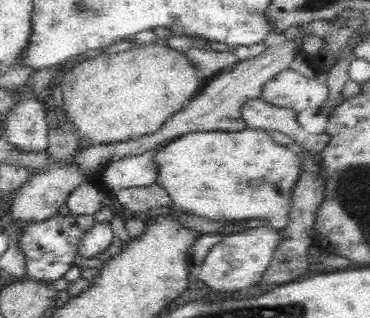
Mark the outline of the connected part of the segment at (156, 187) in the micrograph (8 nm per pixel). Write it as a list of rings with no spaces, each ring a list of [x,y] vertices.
[[[158,183],[149,184],[147,187],[120,189],[116,192],[116,200],[120,206],[124,206],[126,212],[132,212],[134,216],[145,217],[146,210],[152,208],[170,208],[173,200]]]

